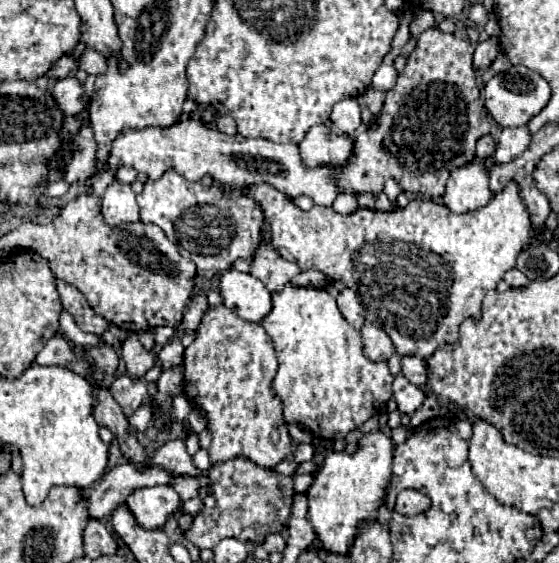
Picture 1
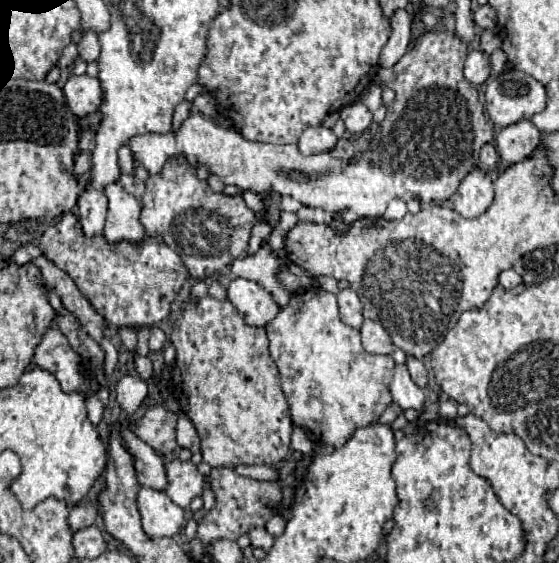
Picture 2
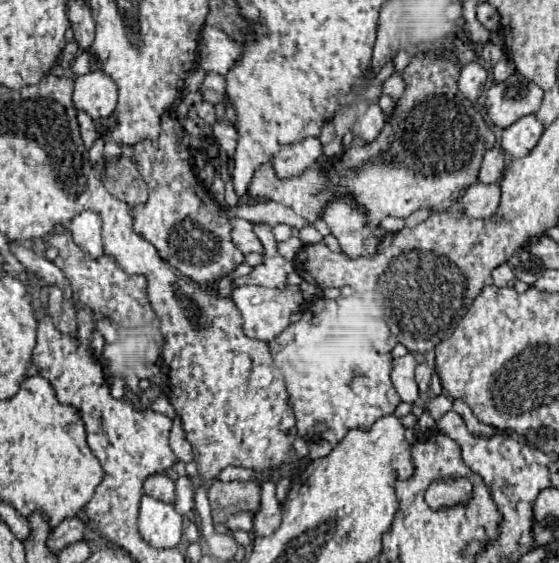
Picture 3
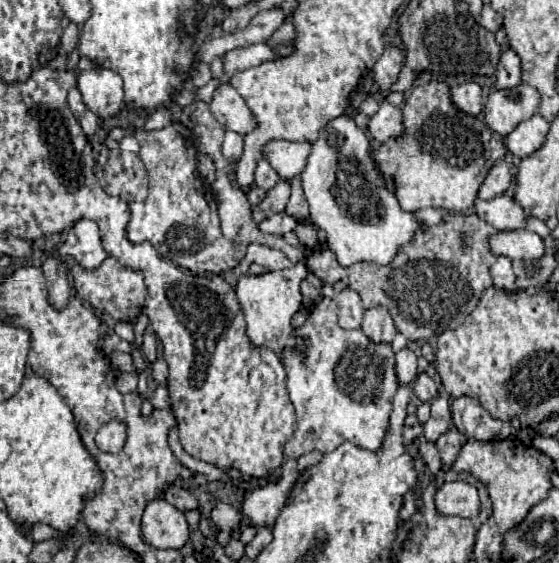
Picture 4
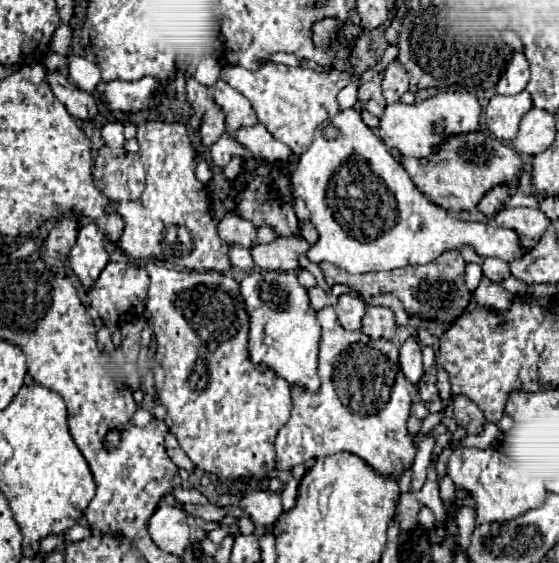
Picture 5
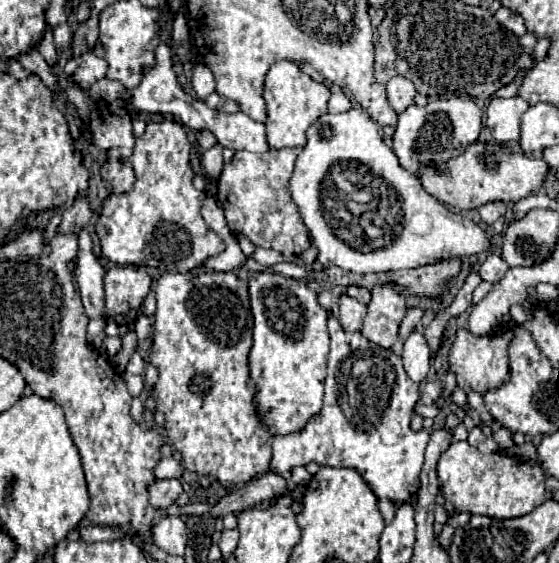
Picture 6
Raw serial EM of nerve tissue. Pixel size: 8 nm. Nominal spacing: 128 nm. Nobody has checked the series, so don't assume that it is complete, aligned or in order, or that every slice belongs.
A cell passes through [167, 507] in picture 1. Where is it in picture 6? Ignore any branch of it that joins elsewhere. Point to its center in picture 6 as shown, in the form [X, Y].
[171, 534]

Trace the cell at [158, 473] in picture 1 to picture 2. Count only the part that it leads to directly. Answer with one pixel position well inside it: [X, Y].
[82, 516]

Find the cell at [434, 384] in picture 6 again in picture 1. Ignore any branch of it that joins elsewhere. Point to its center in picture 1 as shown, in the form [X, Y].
[415, 369]

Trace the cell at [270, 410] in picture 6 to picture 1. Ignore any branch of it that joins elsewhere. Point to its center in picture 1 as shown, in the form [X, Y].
[242, 293]

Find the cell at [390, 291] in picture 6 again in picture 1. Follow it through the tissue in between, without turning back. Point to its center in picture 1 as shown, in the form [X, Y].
[378, 347]

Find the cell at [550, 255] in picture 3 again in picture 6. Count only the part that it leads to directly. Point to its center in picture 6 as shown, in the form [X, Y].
[403, 228]

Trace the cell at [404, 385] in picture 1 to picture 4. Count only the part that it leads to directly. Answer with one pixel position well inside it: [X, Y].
[406, 361]

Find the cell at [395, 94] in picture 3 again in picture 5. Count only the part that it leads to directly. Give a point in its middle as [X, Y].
[442, 45]

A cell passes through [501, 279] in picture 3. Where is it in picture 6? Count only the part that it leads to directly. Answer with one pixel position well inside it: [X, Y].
[493, 270]

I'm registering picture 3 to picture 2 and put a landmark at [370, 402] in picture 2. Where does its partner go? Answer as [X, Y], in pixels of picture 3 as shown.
[374, 399]

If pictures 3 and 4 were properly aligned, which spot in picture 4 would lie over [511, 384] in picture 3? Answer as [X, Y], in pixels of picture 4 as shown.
[515, 383]

